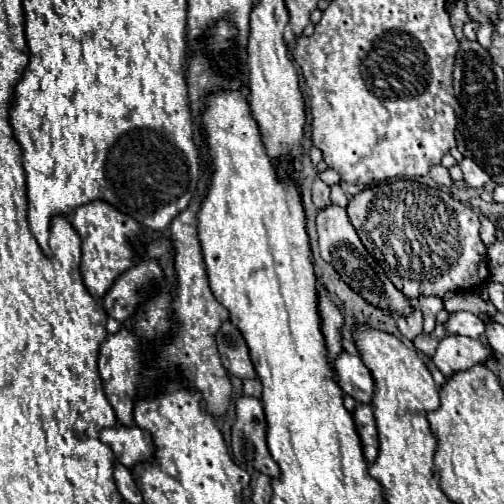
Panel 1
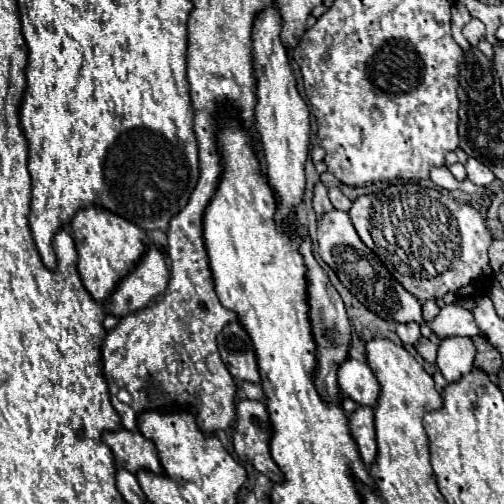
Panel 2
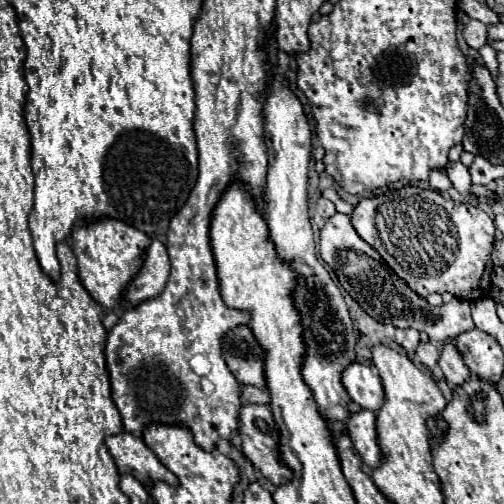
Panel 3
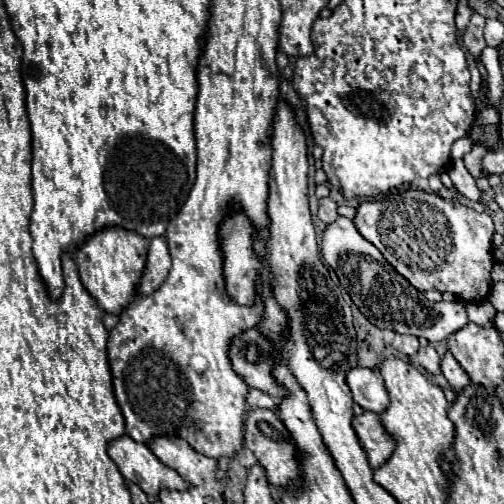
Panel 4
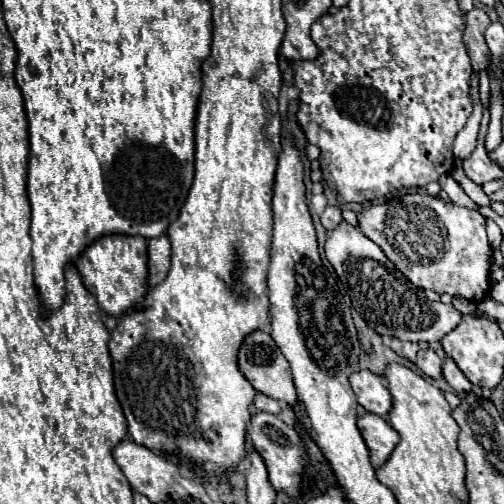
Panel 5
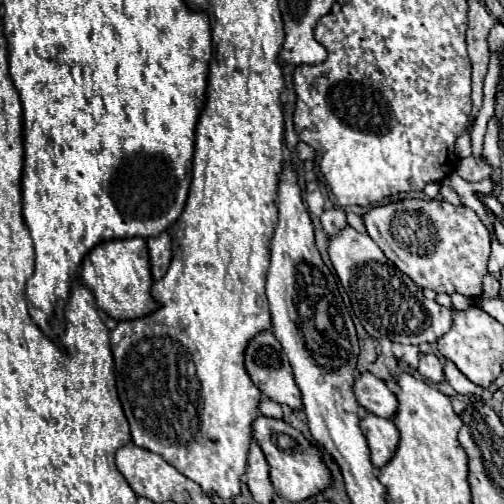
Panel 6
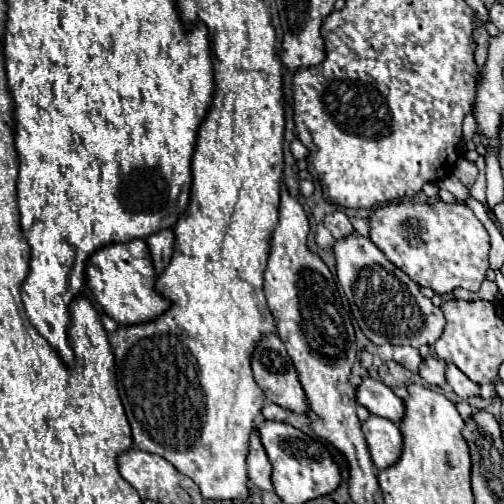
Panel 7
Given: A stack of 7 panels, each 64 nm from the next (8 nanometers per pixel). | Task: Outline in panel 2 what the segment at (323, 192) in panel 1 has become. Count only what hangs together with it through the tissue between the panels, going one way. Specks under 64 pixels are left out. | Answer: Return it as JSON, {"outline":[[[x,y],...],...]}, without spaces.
{"outline":[[[316,184],[316,188],[314,188],[314,210],[318,216],[334,210],[332,202],[328,200],[328,192],[326,192],[324,184]]]}

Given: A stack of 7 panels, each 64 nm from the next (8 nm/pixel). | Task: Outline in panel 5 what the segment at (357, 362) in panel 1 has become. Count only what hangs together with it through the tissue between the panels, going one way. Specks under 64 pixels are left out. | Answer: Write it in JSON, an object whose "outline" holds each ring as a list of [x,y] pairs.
{"outline":[[[360,370],[350,376],[350,384],[360,406],[386,418],[386,414],[392,410],[392,396],[382,376],[372,374],[370,370]]]}

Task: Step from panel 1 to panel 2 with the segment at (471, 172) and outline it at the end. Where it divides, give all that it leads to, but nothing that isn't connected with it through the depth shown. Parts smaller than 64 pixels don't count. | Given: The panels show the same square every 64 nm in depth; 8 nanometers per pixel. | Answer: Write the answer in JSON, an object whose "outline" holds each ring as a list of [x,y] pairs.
{"outline":[[[470,158],[466,162],[466,172],[468,172],[468,180],[474,182],[474,184],[478,184],[478,186],[488,186],[496,178],[492,174],[492,170],[486,164],[482,164],[480,160],[476,160],[476,158]]]}

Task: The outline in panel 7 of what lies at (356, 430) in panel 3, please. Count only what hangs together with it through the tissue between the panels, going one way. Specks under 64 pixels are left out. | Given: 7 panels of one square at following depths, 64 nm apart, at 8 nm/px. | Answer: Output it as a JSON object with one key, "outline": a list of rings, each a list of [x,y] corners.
{"outline":[[[370,416],[362,424],[362,432],[366,436],[372,462],[378,470],[390,468],[392,464],[396,464],[396,460],[400,460],[404,442],[402,432],[394,422],[380,416]]]}

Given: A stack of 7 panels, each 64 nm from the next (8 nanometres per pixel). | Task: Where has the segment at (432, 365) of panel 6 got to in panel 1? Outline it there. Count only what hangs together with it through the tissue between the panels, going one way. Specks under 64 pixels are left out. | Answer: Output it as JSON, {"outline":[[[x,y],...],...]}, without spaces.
{"outline":[[[420,334],[420,336],[414,340],[414,346],[416,346],[416,350],[420,350],[420,352],[424,352],[426,356],[432,358],[434,352],[436,352],[438,340],[432,338],[432,336],[428,336],[428,334]]]}

